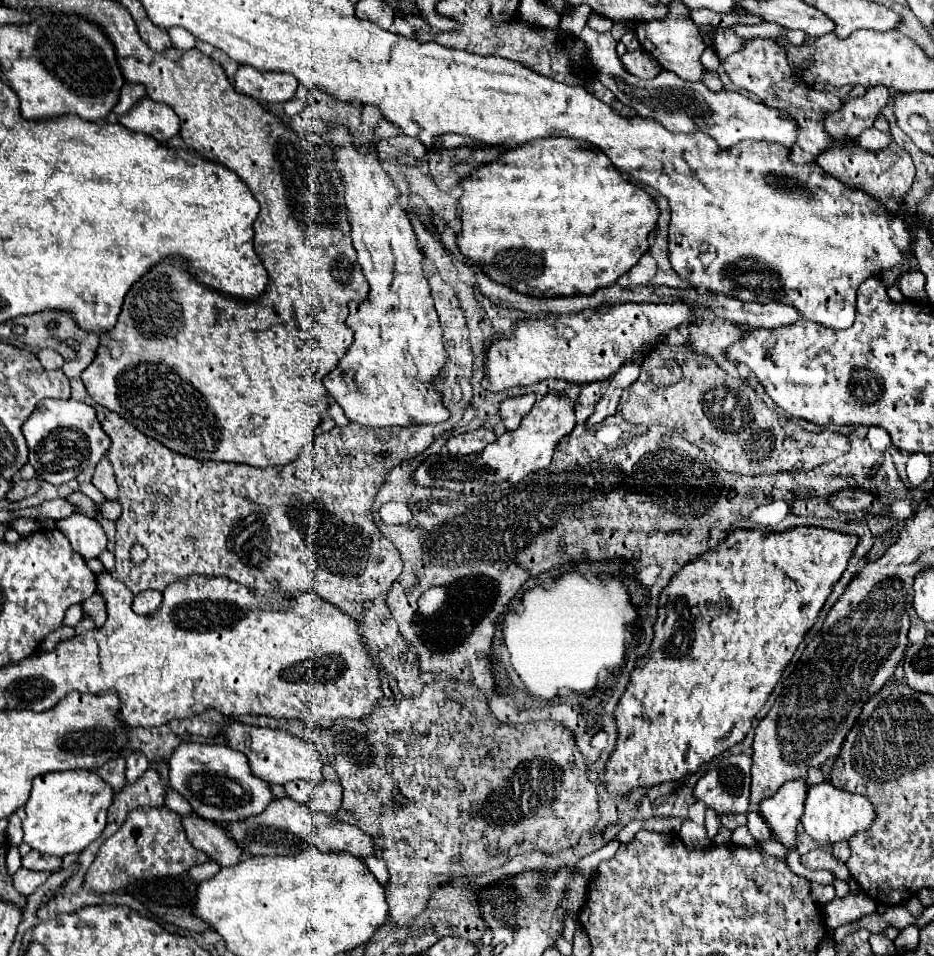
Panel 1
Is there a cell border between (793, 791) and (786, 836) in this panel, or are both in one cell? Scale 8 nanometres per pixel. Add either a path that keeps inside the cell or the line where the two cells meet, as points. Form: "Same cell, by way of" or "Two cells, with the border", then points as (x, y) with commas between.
Same cell, by way of (776, 821)

